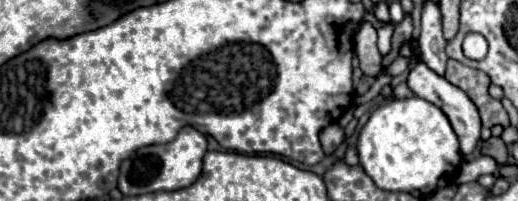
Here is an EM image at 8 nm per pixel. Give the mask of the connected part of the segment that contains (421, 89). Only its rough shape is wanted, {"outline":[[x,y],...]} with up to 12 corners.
{"outline":[[424,62],[410,72],[418,98],[448,116],[460,152],[472,154],[482,128],[478,110],[460,88]]}

